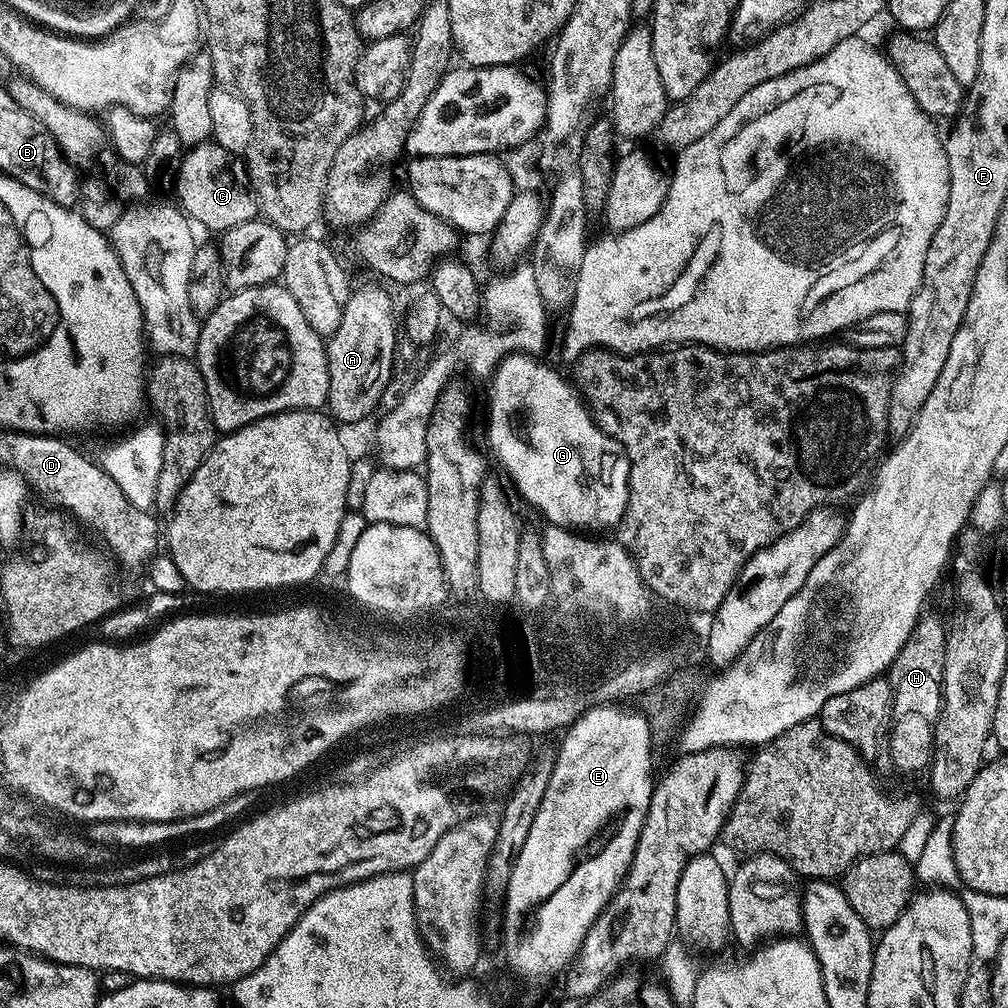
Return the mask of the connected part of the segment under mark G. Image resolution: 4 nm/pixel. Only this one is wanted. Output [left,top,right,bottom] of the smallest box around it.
[488,354,632,530]

